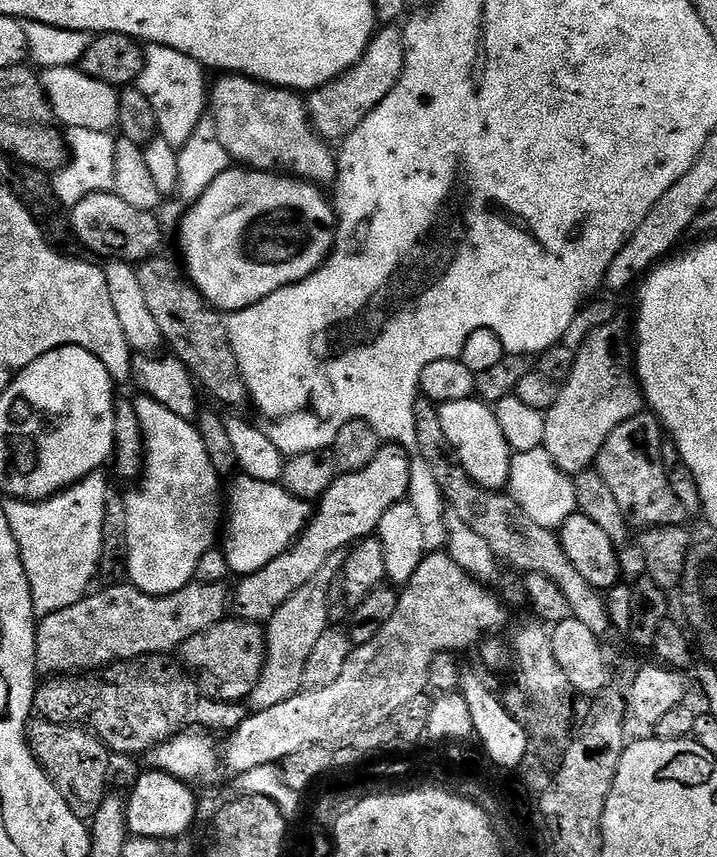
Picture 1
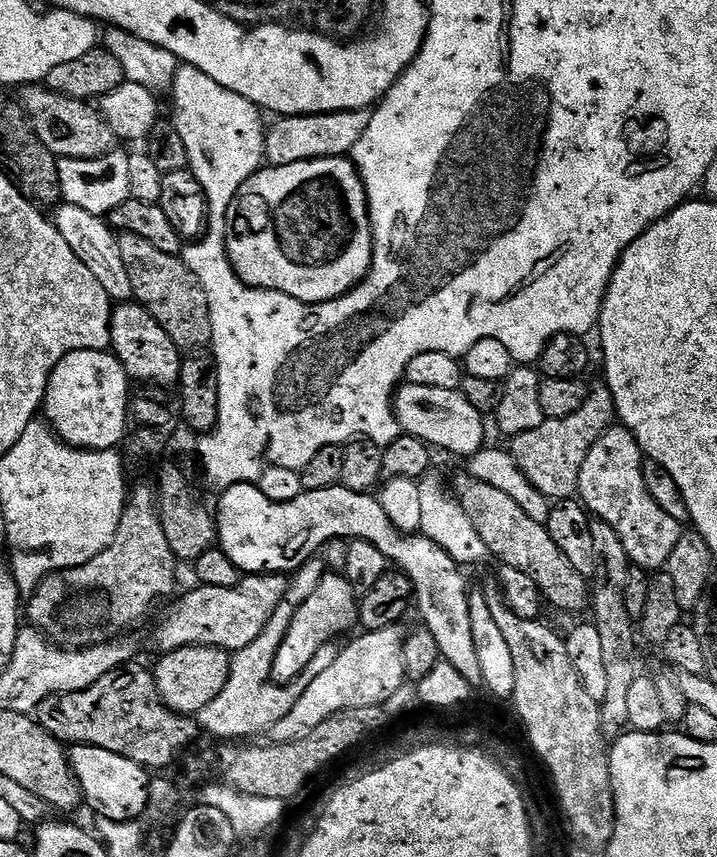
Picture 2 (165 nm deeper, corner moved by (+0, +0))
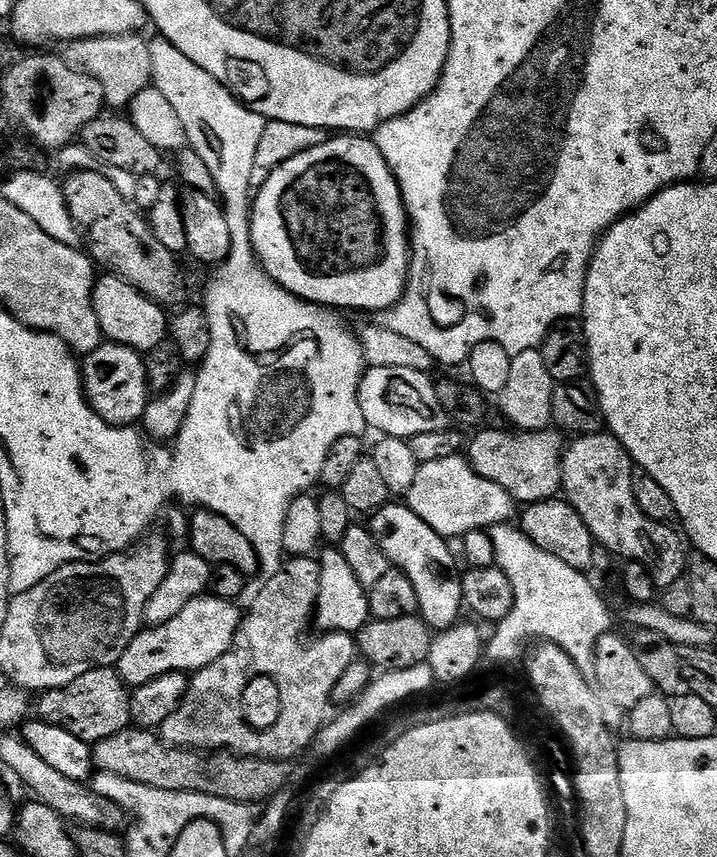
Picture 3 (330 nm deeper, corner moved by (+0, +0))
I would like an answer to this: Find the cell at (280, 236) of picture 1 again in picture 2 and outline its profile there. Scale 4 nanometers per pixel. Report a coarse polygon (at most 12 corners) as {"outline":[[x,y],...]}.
{"outline":[[348,156],[261,167],[232,199],[241,282],[304,304],[372,269]]}

